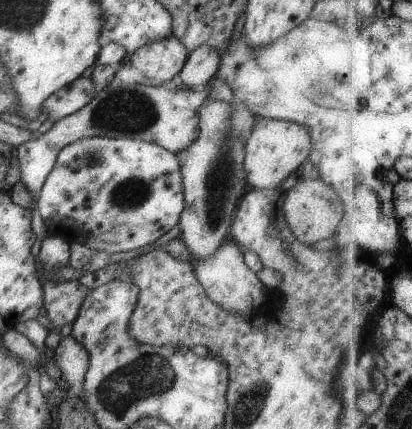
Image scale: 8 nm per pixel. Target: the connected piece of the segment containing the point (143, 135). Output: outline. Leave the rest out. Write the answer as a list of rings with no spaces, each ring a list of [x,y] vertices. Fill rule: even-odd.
[[[111,81],[82,109],[55,121],[53,127],[39,138],[26,141],[17,147],[21,181],[34,199],[34,207],[37,206],[40,190],[50,171],[54,169],[60,151],[80,139],[94,136],[117,140],[138,139],[157,143],[175,154],[188,149],[198,137],[198,109],[208,98],[212,87],[213,81],[200,91],[192,91],[183,85],[178,89],[167,89],[161,84],[153,83],[146,87],[140,83],[124,85]]]

